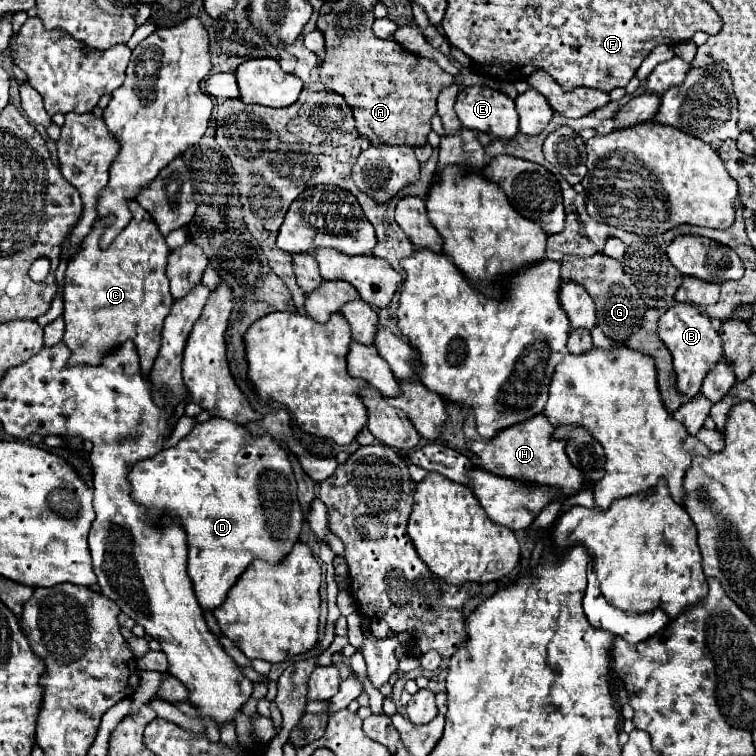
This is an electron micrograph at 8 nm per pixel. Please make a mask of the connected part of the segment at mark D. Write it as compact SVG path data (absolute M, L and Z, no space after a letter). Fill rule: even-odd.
M209 418L207 422L197 424L177 446L161 450L157 456L135 464L129 472L129 480L133 498L139 504L147 504L151 514L175 516L181 520L189 546L187 572L197 600L205 610L213 610L225 600L229 588L255 558L277 562L287 556L291 546L299 540L303 512L297 500L297 482L285 452L281 452L281 446L273 436L263 434L255 438L237 422L233 424L225 418ZM273 514L277 518L277 528L271 524Z

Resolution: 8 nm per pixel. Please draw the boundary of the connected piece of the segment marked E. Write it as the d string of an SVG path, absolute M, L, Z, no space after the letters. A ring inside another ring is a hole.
M467 86L459 92L455 112L465 128L481 130L497 138L513 138L519 132L515 100L489 86Z

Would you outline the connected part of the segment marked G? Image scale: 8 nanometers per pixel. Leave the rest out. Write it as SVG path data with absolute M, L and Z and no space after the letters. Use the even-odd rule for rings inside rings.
M603 252L593 254L589 258L569 254L561 260L561 278L565 282L575 280L587 288L597 306L597 324L601 326L607 338L613 338L615 342L627 342L633 332L641 330L643 314L647 312L647 302L641 296L639 286L625 274L617 258L605 256Z

